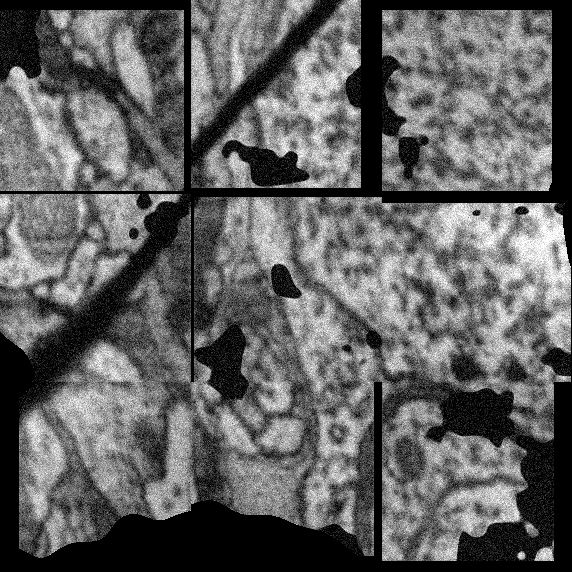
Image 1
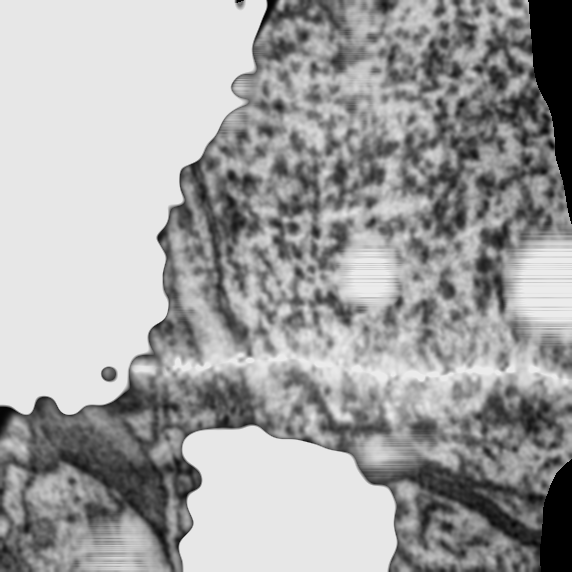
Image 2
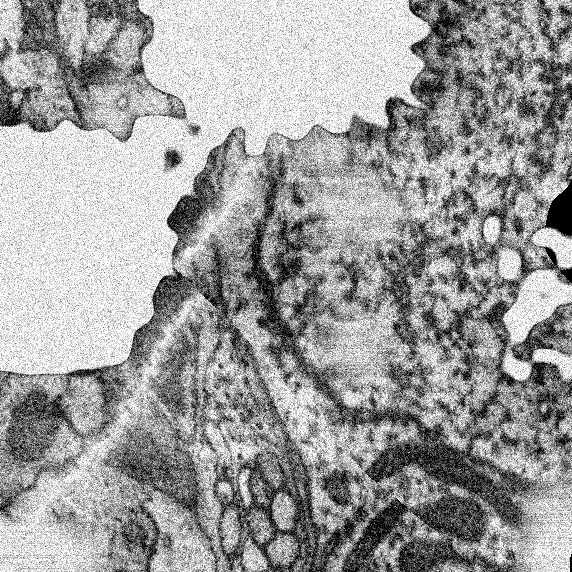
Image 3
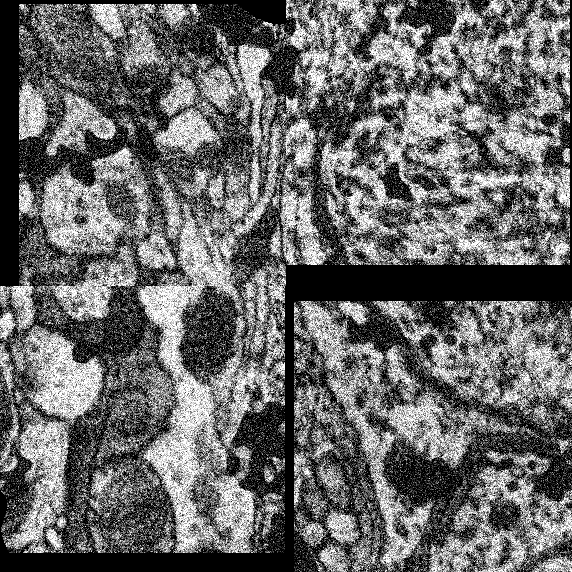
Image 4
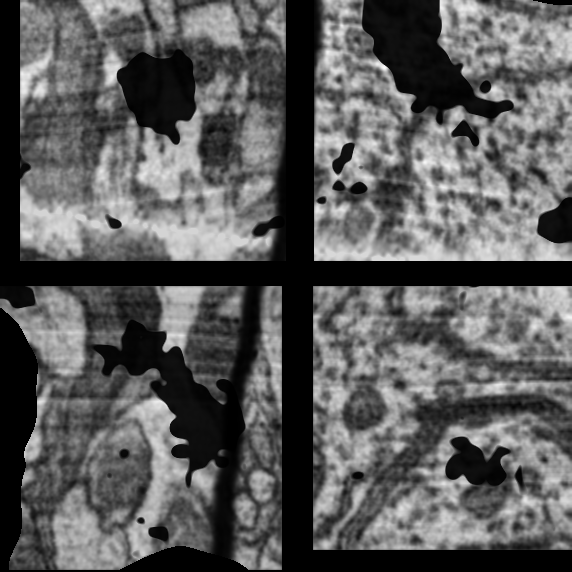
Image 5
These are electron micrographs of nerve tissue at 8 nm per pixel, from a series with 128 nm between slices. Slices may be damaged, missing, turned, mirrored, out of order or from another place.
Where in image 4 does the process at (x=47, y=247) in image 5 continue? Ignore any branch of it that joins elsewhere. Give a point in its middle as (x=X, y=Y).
(x=22, y=300)

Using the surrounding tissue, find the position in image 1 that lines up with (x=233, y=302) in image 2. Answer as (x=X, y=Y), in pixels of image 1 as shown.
(x=293, y=206)

